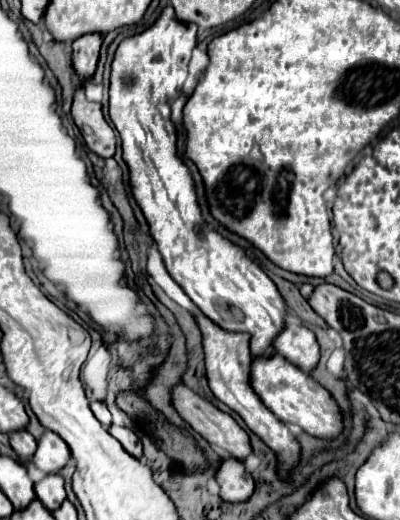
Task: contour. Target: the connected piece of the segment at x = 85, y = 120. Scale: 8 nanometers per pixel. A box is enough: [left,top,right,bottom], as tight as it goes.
[72,88,116,158]

